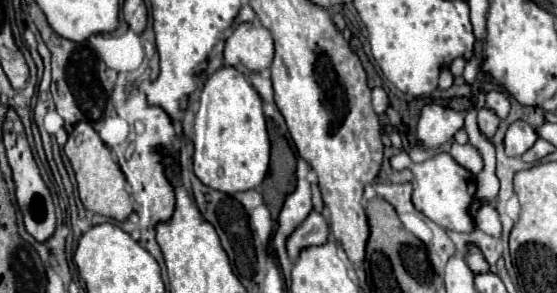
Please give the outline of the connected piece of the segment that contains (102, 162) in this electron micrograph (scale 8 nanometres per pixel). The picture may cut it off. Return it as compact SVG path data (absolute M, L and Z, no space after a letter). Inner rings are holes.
M78 123L68 137L64 151L76 173L78 195L80 195L80 201L84 203L84 207L98 215L116 219L116 221L128 219L128 215L132 213L132 201L126 191L126 177L122 173L120 165L112 159L112 153L104 145L100 135L88 123Z

